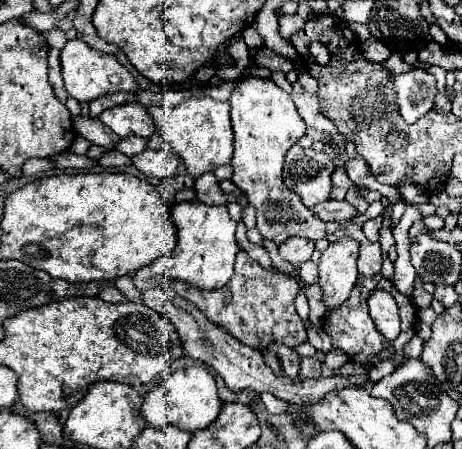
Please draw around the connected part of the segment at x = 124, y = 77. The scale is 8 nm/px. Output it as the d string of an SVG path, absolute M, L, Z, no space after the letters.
M81 39L67 41L67 45L61 49L61 75L65 81L67 93L79 103L83 101L91 103L93 99L107 95L107 93L117 93L117 91L137 93L139 91L139 83L135 81L135 77L113 55L95 51Z

